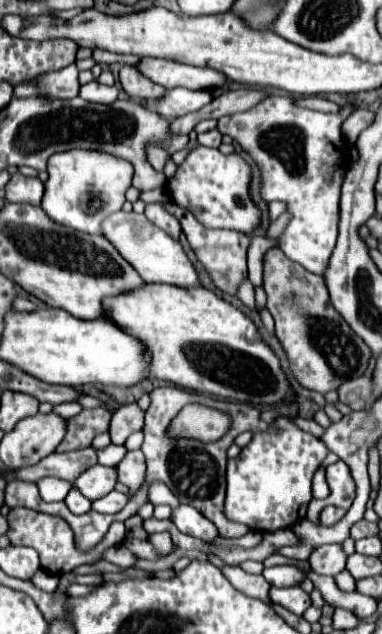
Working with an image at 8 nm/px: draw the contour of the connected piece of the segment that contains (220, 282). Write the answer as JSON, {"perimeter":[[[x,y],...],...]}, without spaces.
{"perimeter":[[[164,202],[166,210],[170,214],[174,214],[182,226],[182,232],[186,234],[186,240],[190,242],[190,248],[194,250],[198,262],[202,262],[204,270],[208,272],[210,280],[214,282],[214,286],[226,294],[236,294],[242,280],[246,278],[246,252],[250,246],[250,236],[242,234],[242,232],[234,232],[234,230],[212,230],[202,226],[188,210],[172,204],[172,202]]]}

